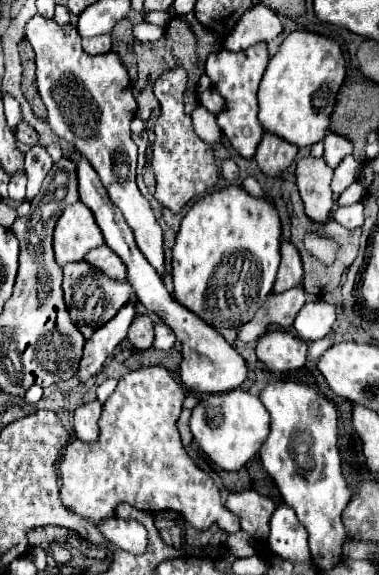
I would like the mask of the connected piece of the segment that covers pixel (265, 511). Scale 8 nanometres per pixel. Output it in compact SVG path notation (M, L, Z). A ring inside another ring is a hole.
M244 490L230 494L226 508L240 518L246 534L250 534L256 542L266 542L270 536L270 518L276 510L276 504L270 498L258 494L256 490Z

